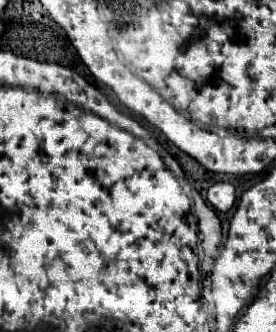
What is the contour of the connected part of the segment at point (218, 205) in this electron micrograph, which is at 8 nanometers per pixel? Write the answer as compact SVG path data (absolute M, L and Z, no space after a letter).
M215 183L207 191L207 203L217 211L231 209L233 201L235 201L235 189L229 183Z

